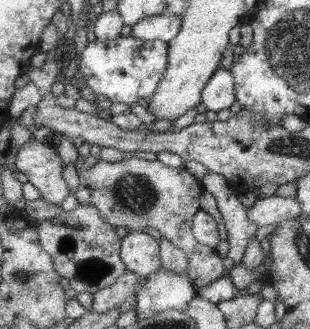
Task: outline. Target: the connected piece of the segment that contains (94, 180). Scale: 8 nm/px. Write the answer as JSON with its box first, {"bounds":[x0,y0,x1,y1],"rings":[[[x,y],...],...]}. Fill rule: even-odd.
{"bounds":[76,157,228,290],"rings":[[[124,157],[122,162],[104,162],[100,159],[92,168],[82,170],[78,173],[78,188],[76,188],[76,200],[79,204],[89,204],[101,212],[101,216],[116,228],[129,228],[129,232],[148,232],[149,228],[158,230],[165,236],[174,247],[180,248],[189,261],[188,276],[195,286],[195,290],[203,289],[208,284],[217,281],[222,275],[228,274],[224,267],[223,259],[215,249],[210,248],[193,235],[193,219],[200,208],[198,198],[202,194],[200,182],[186,170],[181,168],[169,168],[162,162],[154,160],[143,160],[136,157]]]}

